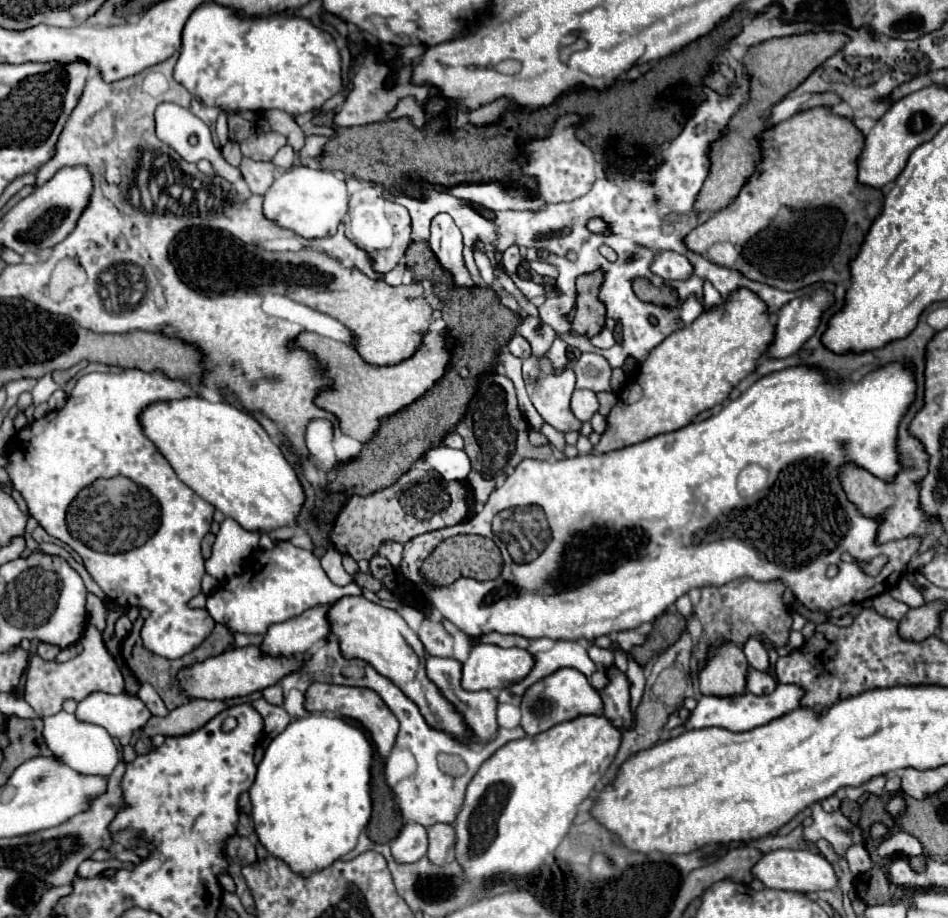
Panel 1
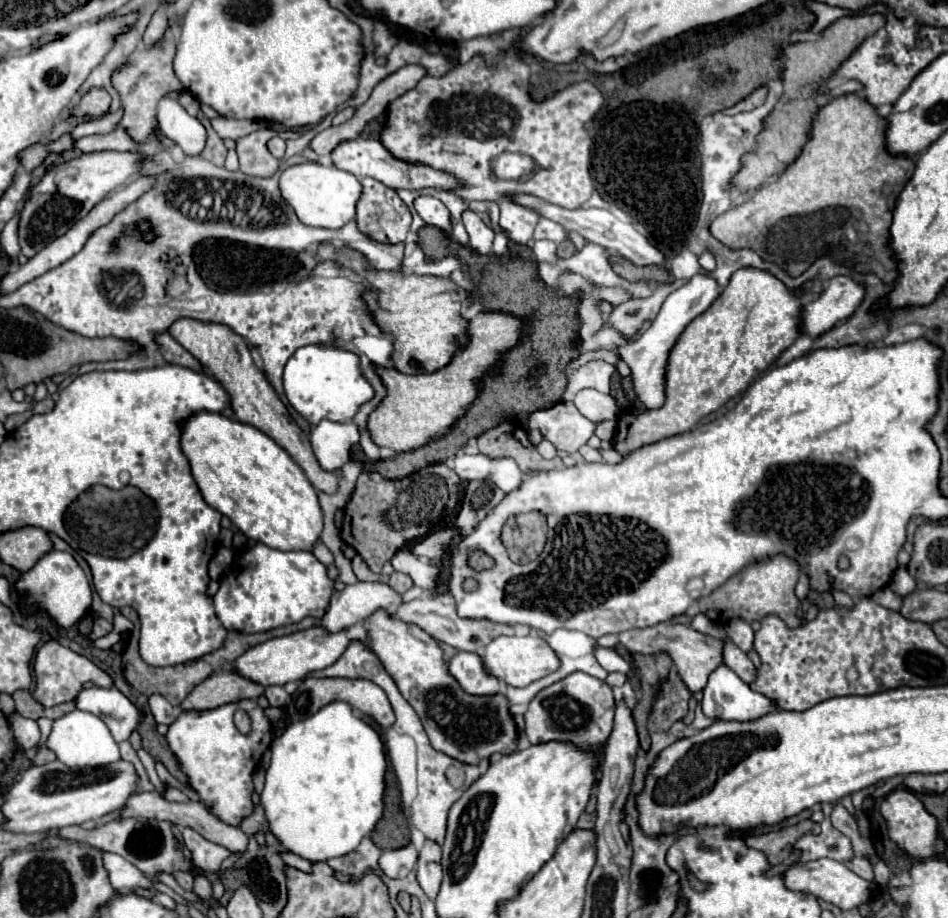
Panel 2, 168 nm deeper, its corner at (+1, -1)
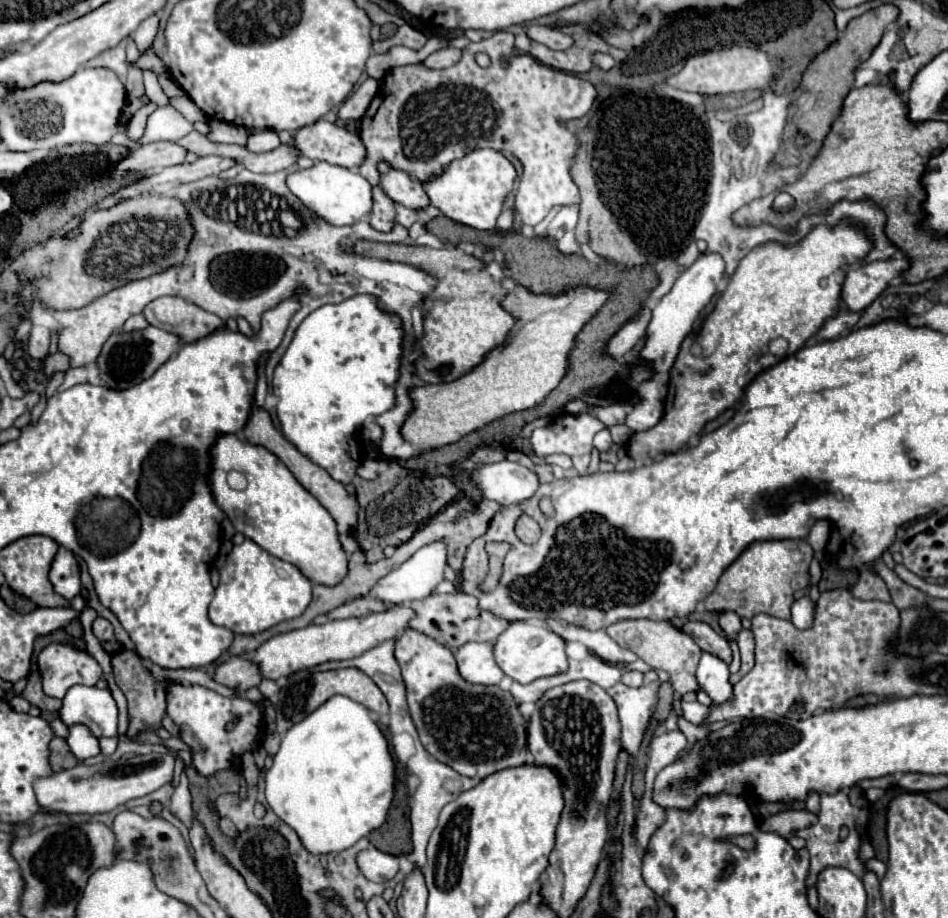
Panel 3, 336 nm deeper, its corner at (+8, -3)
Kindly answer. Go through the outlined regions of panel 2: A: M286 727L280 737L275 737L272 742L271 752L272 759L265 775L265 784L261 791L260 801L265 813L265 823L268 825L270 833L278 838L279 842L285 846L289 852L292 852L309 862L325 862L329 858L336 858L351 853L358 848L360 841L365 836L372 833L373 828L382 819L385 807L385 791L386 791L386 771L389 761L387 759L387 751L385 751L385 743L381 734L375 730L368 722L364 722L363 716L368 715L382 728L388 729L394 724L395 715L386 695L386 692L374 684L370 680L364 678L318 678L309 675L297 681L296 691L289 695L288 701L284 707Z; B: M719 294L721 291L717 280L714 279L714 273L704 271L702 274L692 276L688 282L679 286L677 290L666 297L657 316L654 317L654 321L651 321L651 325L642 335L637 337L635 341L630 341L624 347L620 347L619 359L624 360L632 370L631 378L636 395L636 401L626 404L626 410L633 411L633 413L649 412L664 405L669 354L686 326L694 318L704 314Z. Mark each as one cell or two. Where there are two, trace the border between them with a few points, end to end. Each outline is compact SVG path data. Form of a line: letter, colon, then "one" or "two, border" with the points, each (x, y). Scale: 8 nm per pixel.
A: two, border (362, 716), (346, 701), (336, 699), (331, 700), (303, 719), (286, 724)
B: one

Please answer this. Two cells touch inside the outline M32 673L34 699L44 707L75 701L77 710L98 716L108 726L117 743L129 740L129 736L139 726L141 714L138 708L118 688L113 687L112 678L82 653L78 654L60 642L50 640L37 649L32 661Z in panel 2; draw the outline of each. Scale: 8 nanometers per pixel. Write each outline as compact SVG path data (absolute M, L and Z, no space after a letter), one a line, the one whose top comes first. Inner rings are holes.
M48 641L37 649L32 661L32 673L34 673L35 689L33 695L35 701L44 707L52 707L62 702L75 701L76 696L83 687L95 685L99 688L113 687L112 678L90 661L89 658L74 652L68 646L60 642Z
M95 685L83 687L75 699L76 709L98 716L108 726L117 743L129 740L139 726L138 708L116 687L99 688Z

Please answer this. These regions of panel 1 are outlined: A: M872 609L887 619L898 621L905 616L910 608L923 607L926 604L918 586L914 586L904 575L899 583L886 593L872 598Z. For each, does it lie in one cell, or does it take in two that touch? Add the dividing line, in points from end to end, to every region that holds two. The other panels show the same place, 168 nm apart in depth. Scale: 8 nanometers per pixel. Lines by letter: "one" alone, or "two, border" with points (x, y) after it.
A: two, border (888, 591), (895, 599), (902, 600), (910, 607)

